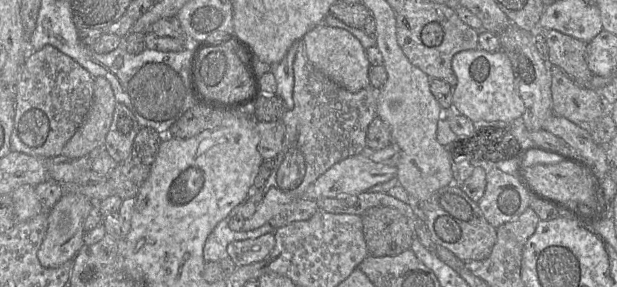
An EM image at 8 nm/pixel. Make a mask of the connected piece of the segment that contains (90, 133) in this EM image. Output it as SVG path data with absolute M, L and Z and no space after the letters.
M102 76L95 78L91 108L82 125L64 146L62 155L81 158L105 149L105 139L116 104L117 100L110 82Z

